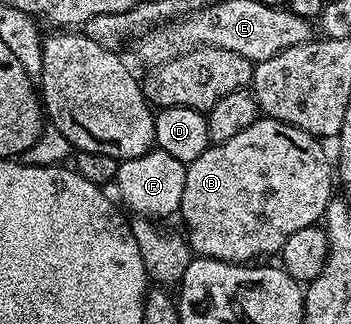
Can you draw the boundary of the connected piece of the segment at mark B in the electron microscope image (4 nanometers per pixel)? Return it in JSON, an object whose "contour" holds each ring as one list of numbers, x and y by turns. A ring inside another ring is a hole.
{"contour":[[260,116,249,127,237,131,237,135,233,135,233,139,212,144,211,148,205,151,205,155,201,155,201,159,193,159,193,163,187,166,187,174,185,175,185,195,181,195,181,207,178,216,183,217,183,225,187,228,185,240,190,248,201,257,212,257,218,261,233,261,236,263,255,263,260,259,270,258,267,257,270,253,278,254,282,251,289,235,294,235,296,231,301,231,305,227,316,224,327,212,327,205,333,199,333,193,331,193,333,161,330,156,327,158,323,145,324,142,320,138,309,135,284,121,274,121,272,117,265,116]]}

